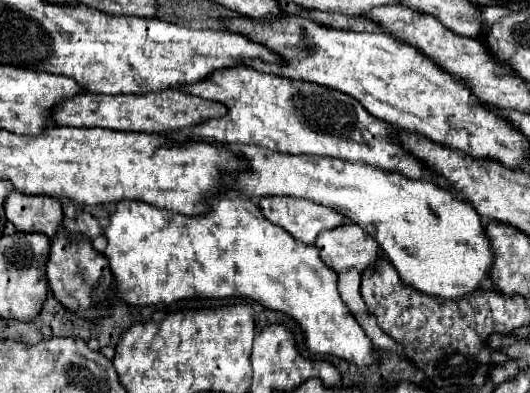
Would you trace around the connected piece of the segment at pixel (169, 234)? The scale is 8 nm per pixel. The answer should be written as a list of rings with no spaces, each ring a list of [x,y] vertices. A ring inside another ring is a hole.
[[[209,198],[209,212],[201,216],[183,216],[153,208],[139,200],[121,200],[115,212],[109,214],[105,256],[109,260],[115,286],[113,296],[129,306],[167,306],[183,298],[251,298],[265,308],[279,310],[295,318],[305,334],[307,346],[313,354],[331,354],[349,360],[357,366],[369,366],[377,360],[373,342],[357,324],[345,302],[337,292],[337,274],[331,272],[315,246],[299,244],[283,228],[271,224],[249,198]]]

